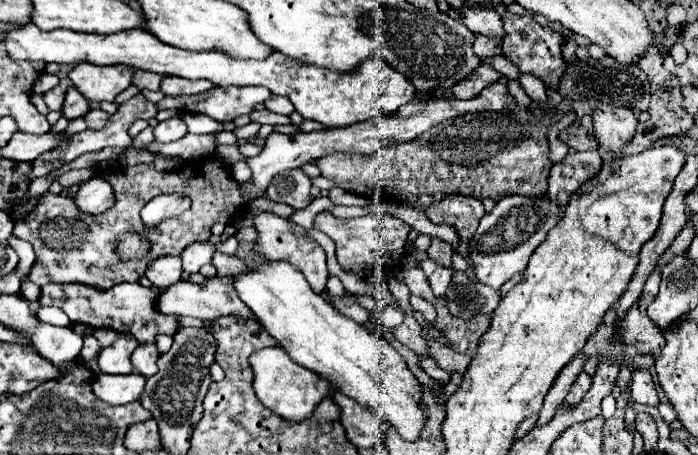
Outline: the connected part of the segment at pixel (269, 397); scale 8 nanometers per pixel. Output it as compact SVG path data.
M280 345L266 347L266 349L252 353L248 363L250 363L252 373L254 373L256 397L264 405L268 405L268 409L272 409L276 415L280 415L288 421L302 421L302 419L310 417L314 407L322 401L322 397L330 395L328 381L322 381L316 373L312 373L306 367L288 359L286 351Z

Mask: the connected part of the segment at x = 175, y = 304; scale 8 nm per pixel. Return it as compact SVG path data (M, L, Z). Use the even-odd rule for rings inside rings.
M210 277L204 283L196 285L190 281L180 281L168 289L158 299L158 311L164 315L190 315L200 317L204 321L212 321L222 315L230 315L236 319L252 319L252 311L240 301L236 289L234 289L234 277Z

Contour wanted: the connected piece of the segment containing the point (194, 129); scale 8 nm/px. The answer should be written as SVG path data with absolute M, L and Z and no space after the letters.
M186 113L182 115L186 125L188 125L188 133L214 133L214 131L224 131L224 125L208 115L192 115Z

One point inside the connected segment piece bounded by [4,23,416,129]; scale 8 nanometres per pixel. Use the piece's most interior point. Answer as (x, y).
(376, 90)

